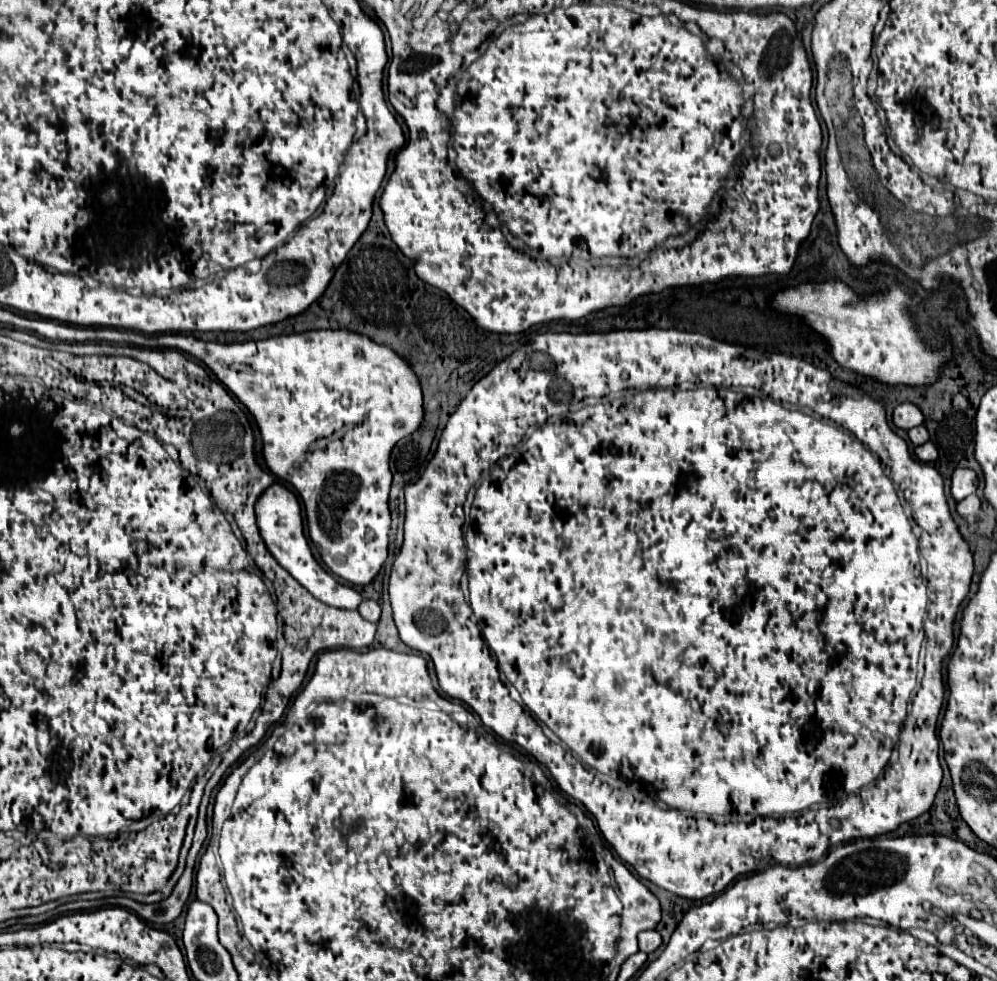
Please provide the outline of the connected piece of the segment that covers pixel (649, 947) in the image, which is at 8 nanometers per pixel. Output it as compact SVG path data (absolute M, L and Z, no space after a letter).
M657 931L639 933L639 949L643 953L653 953L661 945L661 935Z

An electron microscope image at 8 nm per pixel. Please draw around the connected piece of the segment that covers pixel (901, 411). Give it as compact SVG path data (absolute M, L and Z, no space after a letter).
M901 403L895 407L893 411L893 423L899 427L899 429L905 429L909 431L911 427L917 427L923 423L923 413L919 407L915 407L913 403Z

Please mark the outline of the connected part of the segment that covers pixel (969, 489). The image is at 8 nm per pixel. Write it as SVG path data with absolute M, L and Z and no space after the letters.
M955 469L953 477L951 477L951 493L957 501L963 501L967 495L975 493L977 487L975 487L975 479L977 479L977 485L979 485L979 477L973 469Z

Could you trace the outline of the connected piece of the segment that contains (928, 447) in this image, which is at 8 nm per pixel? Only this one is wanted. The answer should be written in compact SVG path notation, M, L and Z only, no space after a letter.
M929 441L929 443L923 443L919 447L915 447L915 455L921 459L921 461L935 461L939 457L939 451L937 447Z

